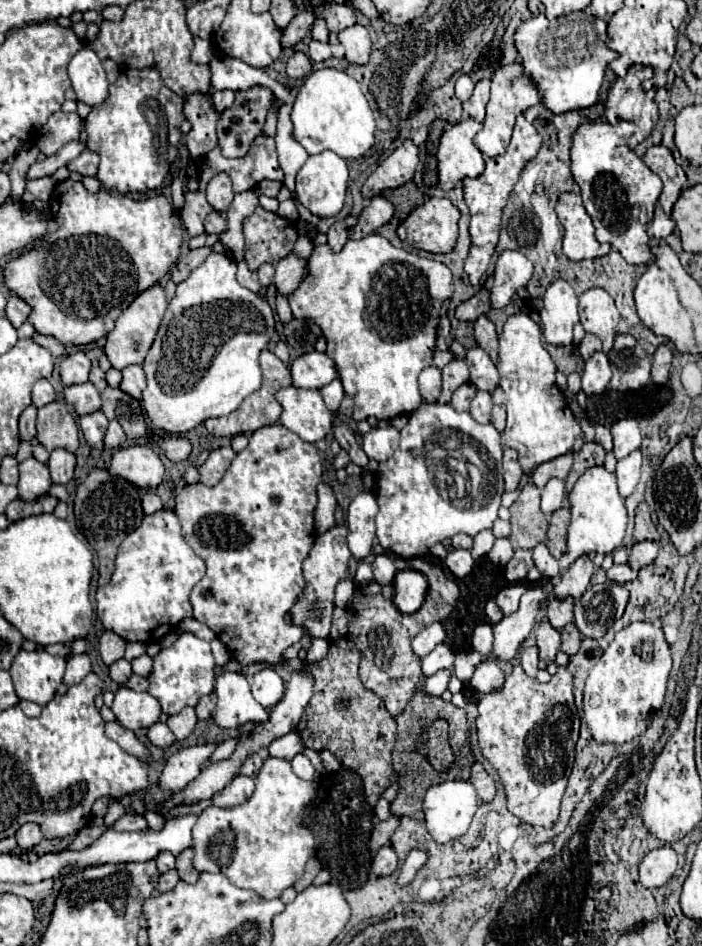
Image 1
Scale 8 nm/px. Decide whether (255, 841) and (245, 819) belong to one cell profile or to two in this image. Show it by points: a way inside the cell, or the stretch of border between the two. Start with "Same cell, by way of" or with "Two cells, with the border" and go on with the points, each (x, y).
Same cell, by way of (253, 830)

